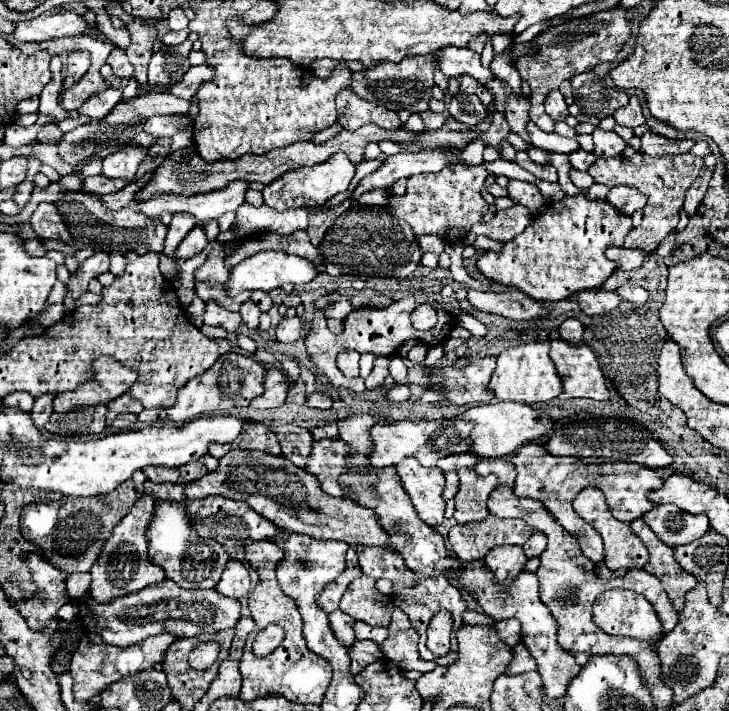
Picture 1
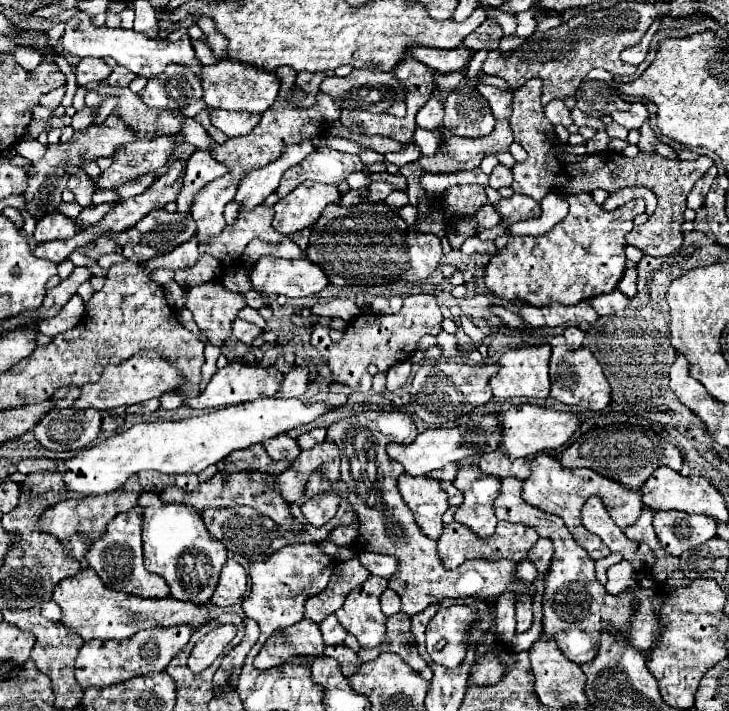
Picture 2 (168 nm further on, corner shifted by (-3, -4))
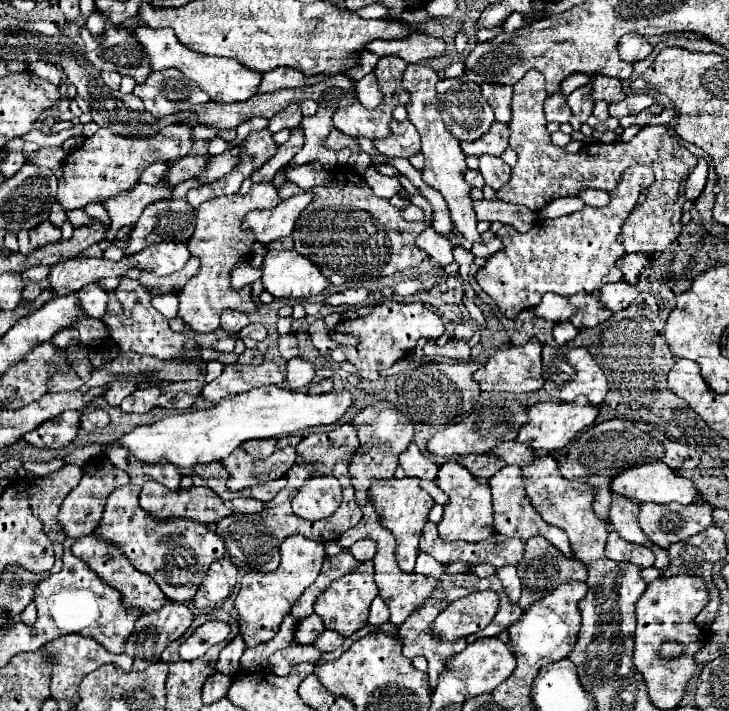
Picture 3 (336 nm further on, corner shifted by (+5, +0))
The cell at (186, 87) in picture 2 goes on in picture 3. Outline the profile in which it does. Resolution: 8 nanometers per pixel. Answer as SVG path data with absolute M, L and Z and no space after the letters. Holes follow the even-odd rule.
M177 69L151 73L133 93L143 101L145 109L157 117L189 111L191 107L209 101L209 95Z

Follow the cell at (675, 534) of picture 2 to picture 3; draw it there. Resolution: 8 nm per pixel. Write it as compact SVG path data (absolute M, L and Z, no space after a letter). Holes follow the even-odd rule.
M703 499L691 505L641 503L639 525L655 545L667 549L671 543L705 531L713 523L711 511L713 507Z

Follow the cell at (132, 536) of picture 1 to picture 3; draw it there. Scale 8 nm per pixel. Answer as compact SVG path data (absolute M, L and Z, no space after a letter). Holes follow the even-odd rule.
M91 533L91 535L83 535L83 539L77 539L71 551L77 559L85 561L107 585L117 589L123 595L123 601L127 607L139 607L143 611L157 611L159 607L163 607L163 603L167 603L163 591L159 591L159 585L147 573L135 571L135 567L127 563L127 557L123 555L123 551L119 551L119 547L115 547L115 543L103 543L103 539Z

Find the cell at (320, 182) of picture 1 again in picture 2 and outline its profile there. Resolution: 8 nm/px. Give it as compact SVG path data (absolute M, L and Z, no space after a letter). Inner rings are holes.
M313 183L313 187L299 185L275 205L275 217L271 225L275 227L275 231L285 235L303 231L319 219L321 211L331 201L337 201L339 197L341 193L337 191L335 185L323 183Z

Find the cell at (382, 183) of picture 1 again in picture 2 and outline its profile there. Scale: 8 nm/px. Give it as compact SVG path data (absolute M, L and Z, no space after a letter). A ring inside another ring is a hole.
M497 121L493 133L481 139L463 139L451 135L447 143L443 143L443 147L439 147L433 157L421 157L415 163L425 167L429 173L471 171L481 165L485 155L491 153L499 159L499 163L513 167L515 161L509 153L511 141L501 141L501 139L513 139L509 121Z

